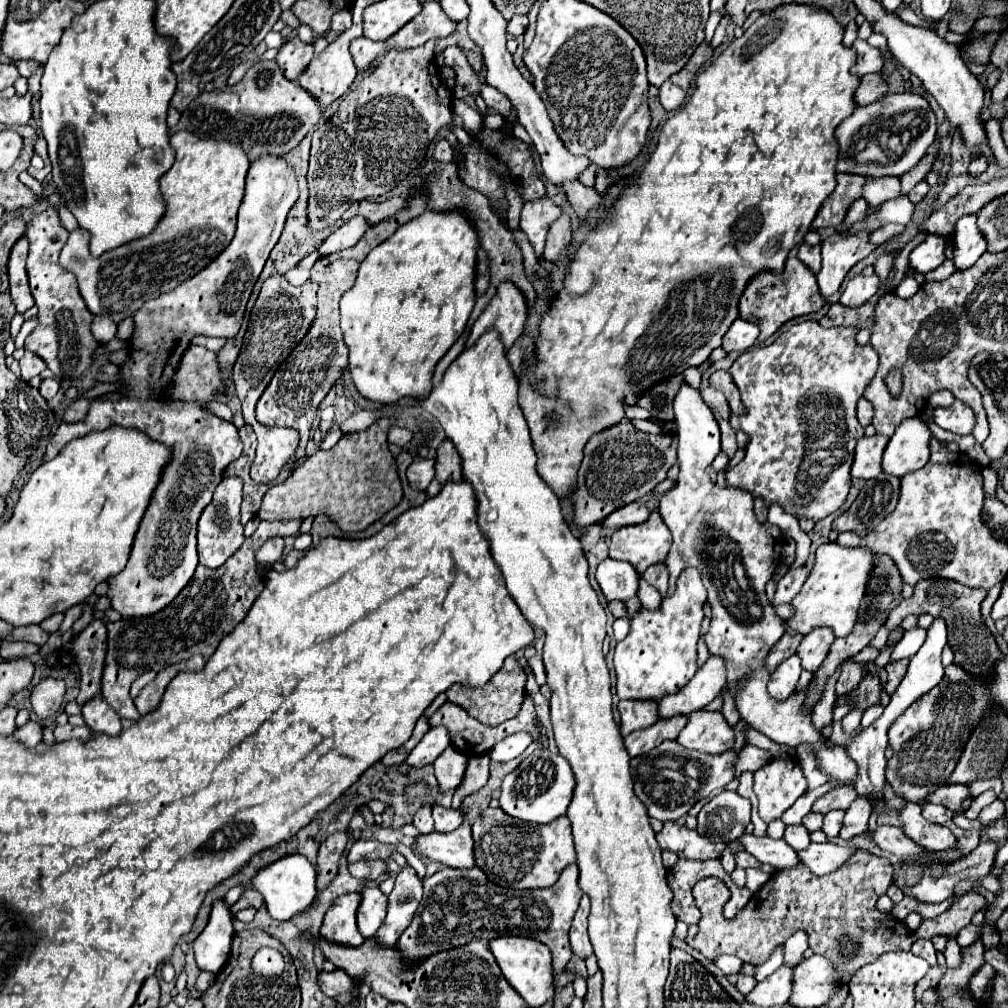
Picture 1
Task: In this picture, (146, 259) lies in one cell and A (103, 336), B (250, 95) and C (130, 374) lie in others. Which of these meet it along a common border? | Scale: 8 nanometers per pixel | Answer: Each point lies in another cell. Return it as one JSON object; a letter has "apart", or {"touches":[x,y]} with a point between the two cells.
{"A":{"touches":[106,316]},"B":{"touches":[215,139]},"C":{"touches":[215,258]}}

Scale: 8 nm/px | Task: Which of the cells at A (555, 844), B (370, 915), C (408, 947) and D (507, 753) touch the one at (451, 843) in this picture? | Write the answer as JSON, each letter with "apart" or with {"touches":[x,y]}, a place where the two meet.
{"A":{"touches":[473,845]},"B":"apart","C":{"touches":[463,868]},"D":"apart"}

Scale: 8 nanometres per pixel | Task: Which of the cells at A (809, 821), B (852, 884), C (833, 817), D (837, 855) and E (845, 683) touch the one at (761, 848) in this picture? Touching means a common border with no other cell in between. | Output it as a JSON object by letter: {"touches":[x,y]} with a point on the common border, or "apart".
{"A":"apart","B":{"touches":[787,868]},"C":"apart","D":{"touches":[798,859]},"E":"apart"}

